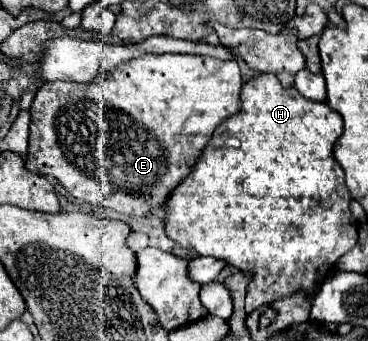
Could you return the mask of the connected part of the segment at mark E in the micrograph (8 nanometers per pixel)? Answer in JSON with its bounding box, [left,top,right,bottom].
[25,54,243,216]

